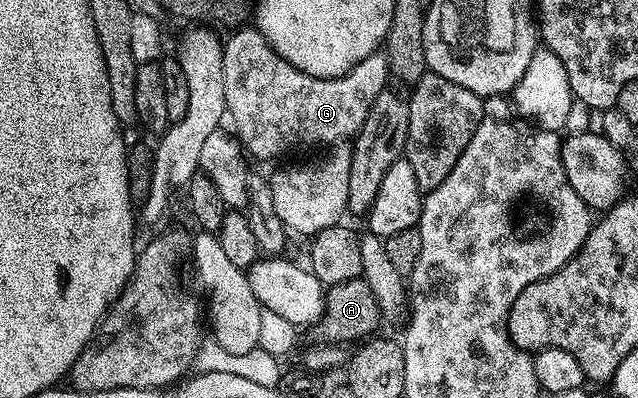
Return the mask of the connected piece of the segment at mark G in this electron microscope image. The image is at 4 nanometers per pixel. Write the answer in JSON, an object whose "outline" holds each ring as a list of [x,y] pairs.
{"outline":[[[240,26],[234,29],[233,36],[235,36],[235,56],[228,55],[225,60],[226,115],[235,123],[234,135],[243,145],[246,155],[251,158],[256,156],[259,160],[275,160],[286,150],[287,140],[291,144],[330,146],[354,137],[373,106],[373,98],[377,98],[377,94],[388,87],[387,54],[383,50],[369,54],[369,58],[357,62],[357,66],[353,66],[343,76],[327,77],[322,80],[297,70],[297,66],[281,58],[281,54],[254,26]]]}

